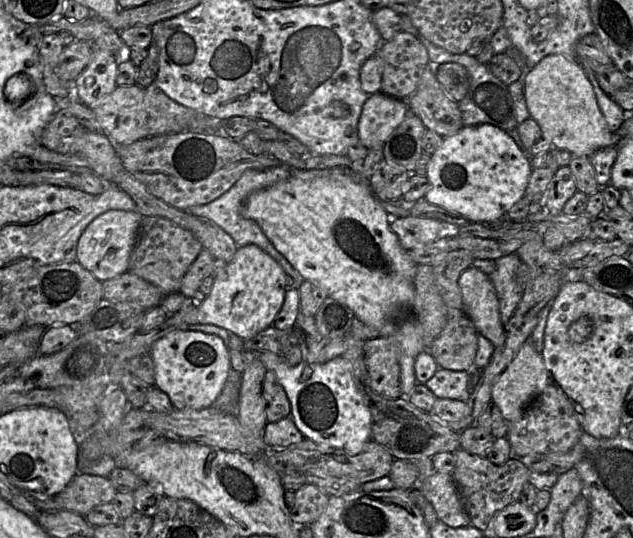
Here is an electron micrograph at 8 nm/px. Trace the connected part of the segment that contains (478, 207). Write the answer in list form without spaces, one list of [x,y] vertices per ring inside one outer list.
[[[487,123],[463,126],[454,135],[444,138],[440,148],[431,155],[427,171],[429,189],[425,198],[429,203],[457,212],[473,223],[497,224],[524,196],[532,170],[531,160],[506,131]]]

